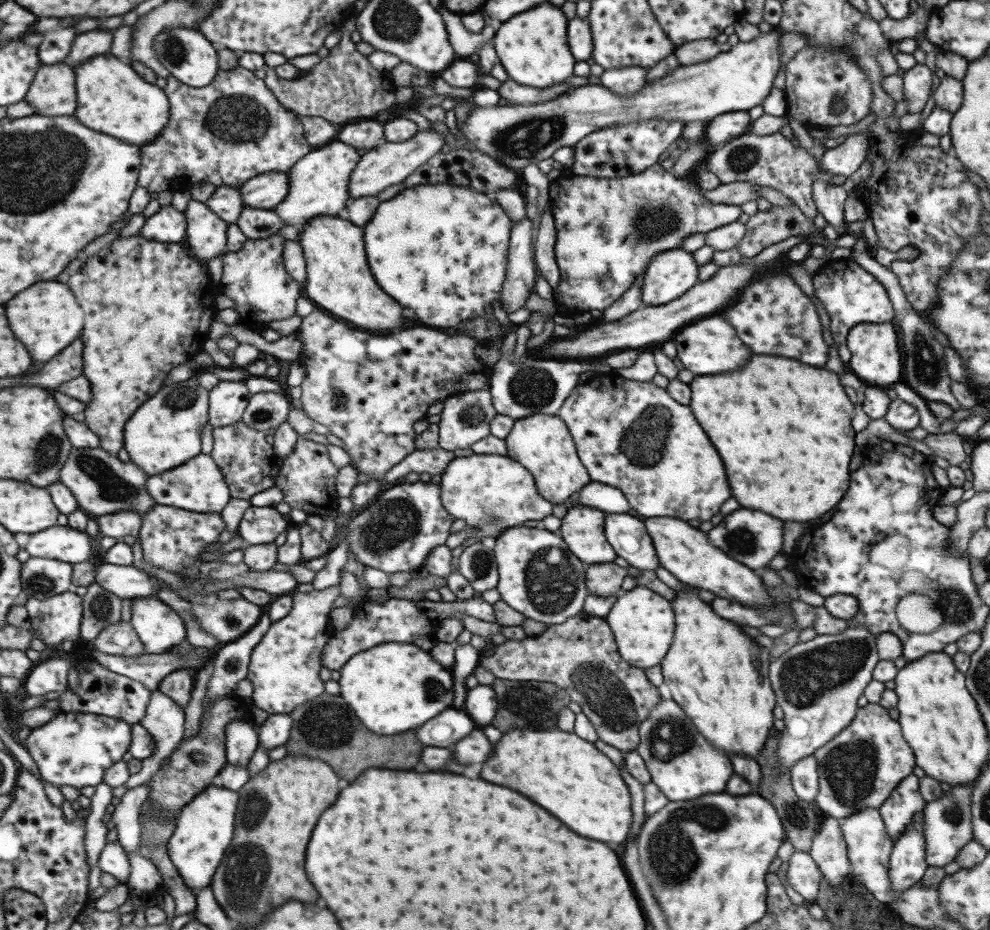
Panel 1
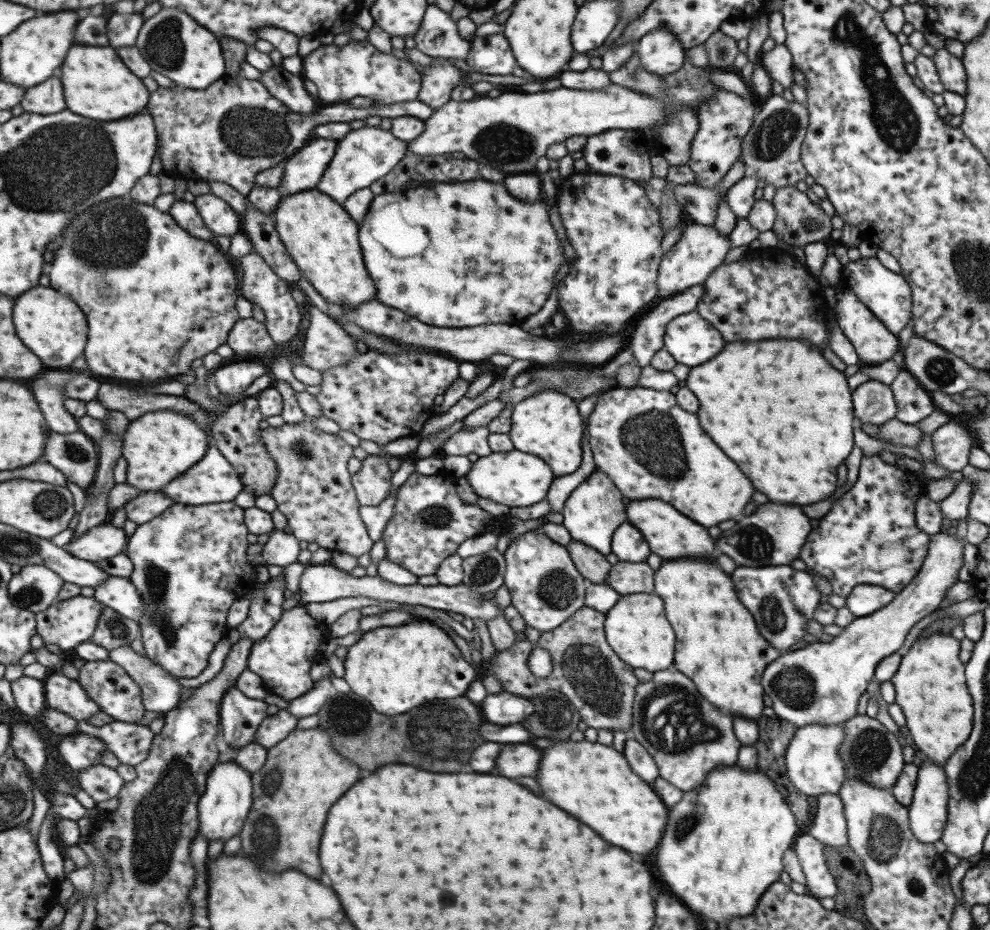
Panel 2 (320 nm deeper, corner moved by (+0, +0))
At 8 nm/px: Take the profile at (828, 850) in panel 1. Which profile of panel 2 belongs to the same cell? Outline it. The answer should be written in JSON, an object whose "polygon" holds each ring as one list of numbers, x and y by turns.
{"polygon":[[838,794,817,795,817,808,811,822,811,836,822,846,847,844,847,829,843,805]]}

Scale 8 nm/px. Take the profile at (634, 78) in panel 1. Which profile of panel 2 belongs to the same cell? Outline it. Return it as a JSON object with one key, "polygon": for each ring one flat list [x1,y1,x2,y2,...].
{"polygon":[[667,29,646,32,637,40,635,51,643,68,660,77,683,66,685,50,678,38]]}

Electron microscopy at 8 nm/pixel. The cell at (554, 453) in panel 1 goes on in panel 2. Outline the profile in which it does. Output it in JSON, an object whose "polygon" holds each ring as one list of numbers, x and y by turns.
{"polygon":[[543,390,543,392,531,393,527,398,514,404,511,409,510,429,507,434,515,450,538,456,548,464,554,477,568,475,577,470,582,459,580,440,583,426,576,402,570,396,552,390]]}

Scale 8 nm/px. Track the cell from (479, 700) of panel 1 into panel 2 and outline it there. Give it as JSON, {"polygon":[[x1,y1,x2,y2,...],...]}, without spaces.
{"polygon":[[505,691,487,694,478,706,484,722,499,726,517,724,534,709,529,699]]}

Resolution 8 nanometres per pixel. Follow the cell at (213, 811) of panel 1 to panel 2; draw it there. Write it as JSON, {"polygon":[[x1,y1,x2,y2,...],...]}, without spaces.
{"polygon":[[234,762,217,763,206,776,205,788,197,801,198,832,207,839,227,840,237,834,252,803,251,774]]}

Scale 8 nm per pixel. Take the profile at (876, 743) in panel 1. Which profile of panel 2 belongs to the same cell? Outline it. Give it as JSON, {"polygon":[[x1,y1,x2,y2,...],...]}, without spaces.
{"polygon":[[857,714,843,724,843,737,838,755,845,767,846,778,856,778,877,788,890,789,905,763,900,740,887,732,875,717]]}

